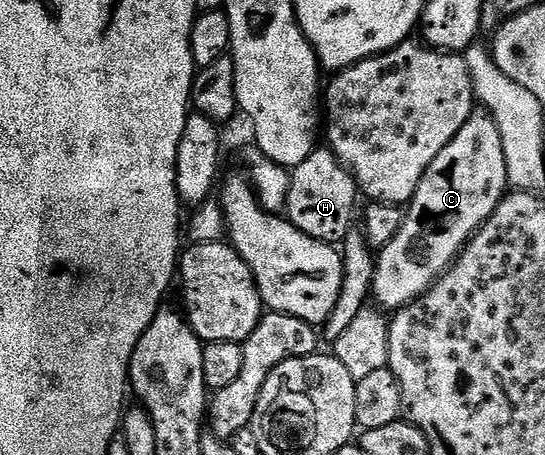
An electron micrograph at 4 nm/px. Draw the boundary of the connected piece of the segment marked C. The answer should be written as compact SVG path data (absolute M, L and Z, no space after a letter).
M483 110L473 111L472 117L466 122L466 126L462 126L462 130L458 130L458 134L454 134L450 146L446 146L446 150L442 150L442 154L438 154L438 158L434 158L434 162L430 162L426 174L422 174L422 182L418 182L418 190L414 194L412 201L407 205L402 230L398 230L398 234L388 245L379 249L378 255L376 256L376 273L374 274L374 282L372 283L372 296L374 297L375 303L379 305L381 309L395 310L403 308L404 305L409 304L411 300L416 300L418 297L424 295L424 293L448 271L448 267L457 260L460 256L460 252L468 245L473 234L496 213L496 208L500 205L500 201L504 199L508 191L506 154L502 154L502 134L498 134L498 126L494 122L494 118L489 116L487 112Z

